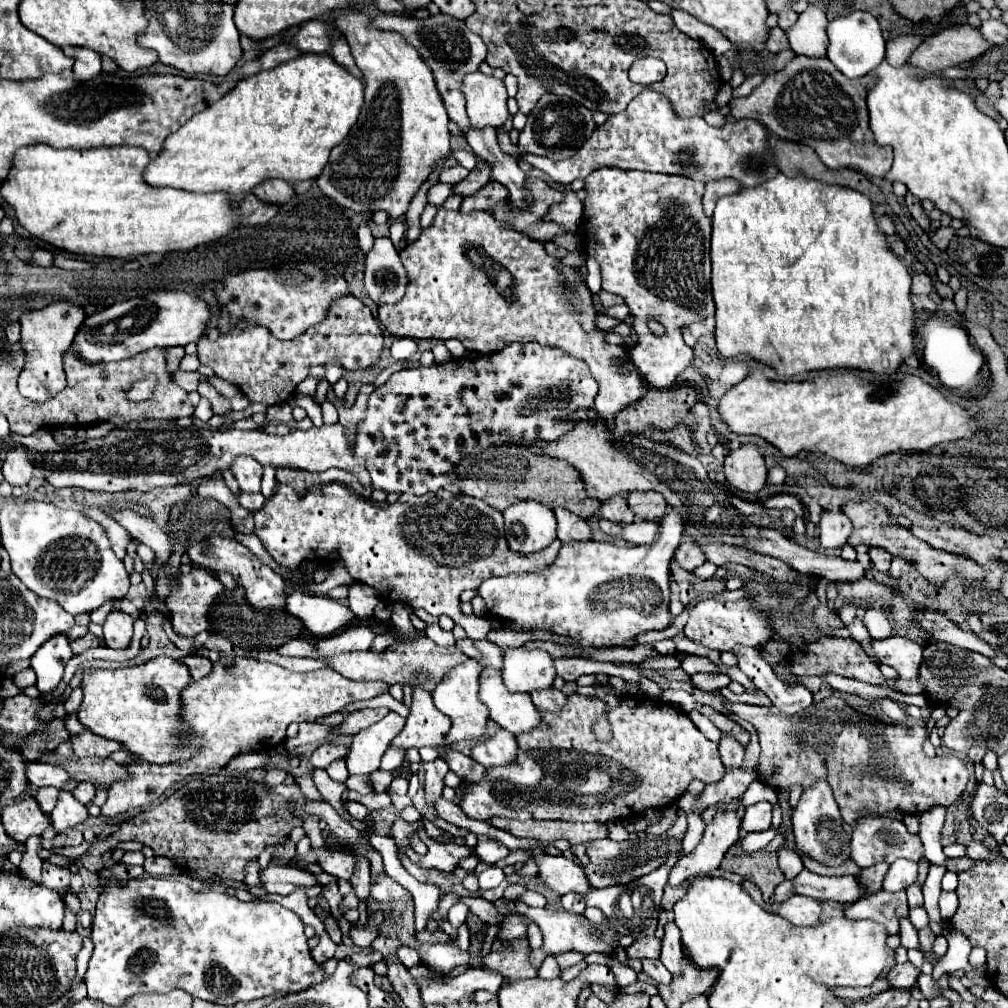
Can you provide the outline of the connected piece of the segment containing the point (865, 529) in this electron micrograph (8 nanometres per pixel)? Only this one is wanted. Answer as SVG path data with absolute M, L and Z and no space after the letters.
M848 501L842 505L842 511L848 515L848 519L852 521L854 525L854 531L852 535L848 537L848 545L856 547L860 543L868 545L868 547L884 547L886 551L890 551L894 557L904 557L912 563L916 563L920 567L920 573L934 585L942 585L946 583L950 577L958 575L962 579L966 579L968 583L978 583L984 573L982 573L982 567L976 565L974 561L962 557L962 555L954 555L954 553L948 553L948 551L938 551L938 549L932 549L930 545L926 545L924 541L916 539L910 529L906 527L900 527L900 525L894 525L890 521L890 513L886 513L886 509L882 509L878 503L874 501Z

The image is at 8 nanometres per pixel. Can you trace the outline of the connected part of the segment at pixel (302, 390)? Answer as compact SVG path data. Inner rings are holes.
M306 377L304 381L298 383L296 393L300 393L300 395L310 395L310 397L314 399L314 397L316 397L316 383L318 383L318 377Z

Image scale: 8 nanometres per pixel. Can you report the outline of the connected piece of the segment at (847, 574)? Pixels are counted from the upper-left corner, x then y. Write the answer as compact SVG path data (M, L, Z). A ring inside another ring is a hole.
M760 527L760 535L756 539L748 539L748 549L756 551L756 553L762 553L762 555L772 555L772 557L778 557L780 561L786 561L790 567L794 567L798 573L810 573L810 575L818 575L826 581L834 581L834 583L846 583L846 581L860 581L866 577L866 569L862 567L860 561L848 561L848 559L842 559L842 557L832 557L832 555L826 555L826 553L816 553L816 551L810 551L798 543L794 543L792 539L784 537L780 531L776 529L766 529L766 527Z

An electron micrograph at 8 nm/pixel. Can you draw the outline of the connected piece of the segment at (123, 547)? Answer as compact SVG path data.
M88 508L87 512L92 519L100 523L104 529L106 529L112 550L118 559L123 560L127 554L127 546L130 543L129 533L98 508Z

